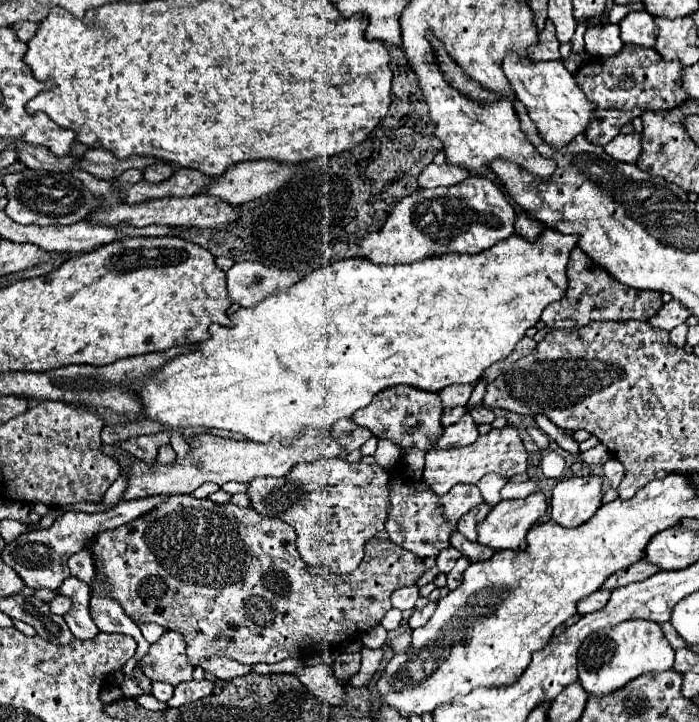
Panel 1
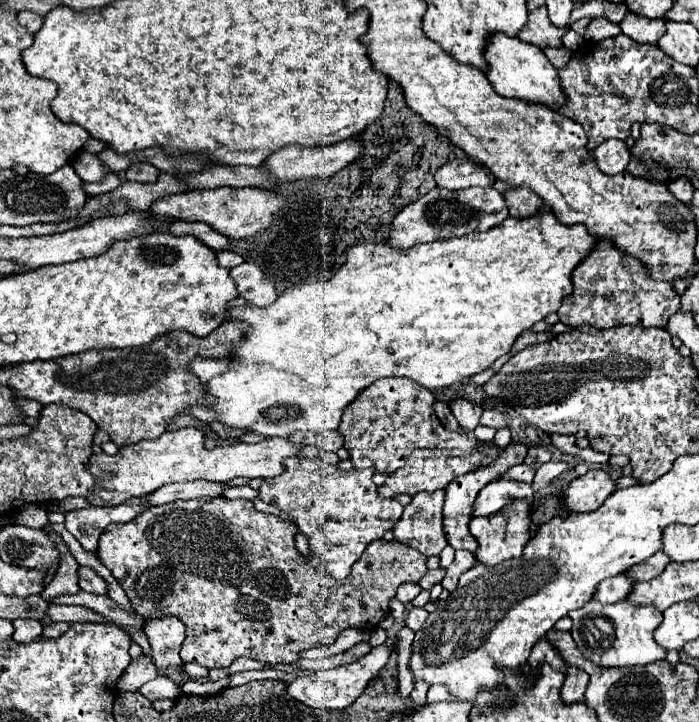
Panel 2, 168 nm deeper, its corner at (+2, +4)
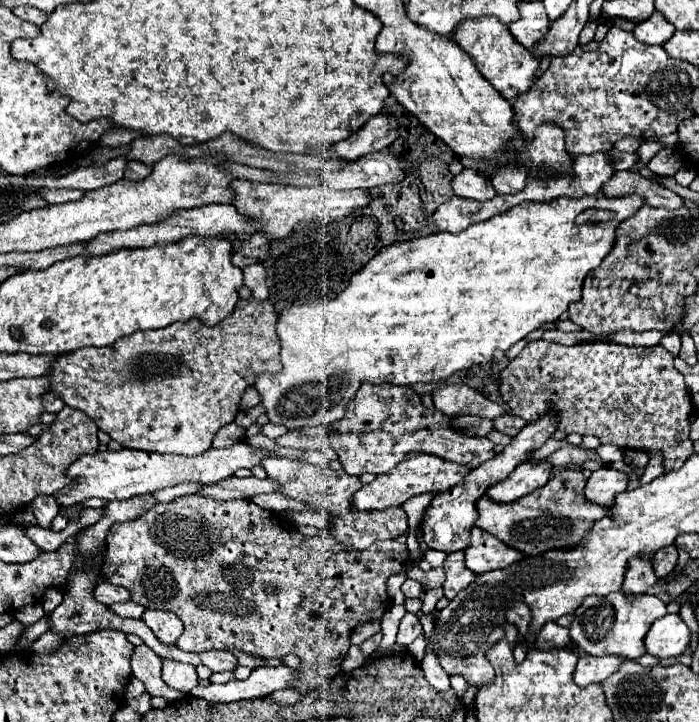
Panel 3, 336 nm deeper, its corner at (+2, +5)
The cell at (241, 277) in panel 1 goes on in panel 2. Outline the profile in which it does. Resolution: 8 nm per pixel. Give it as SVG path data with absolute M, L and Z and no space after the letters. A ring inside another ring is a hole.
M241 263L231 269L231 277L237 283L239 295L255 307L267 307L277 299L275 285L255 263Z

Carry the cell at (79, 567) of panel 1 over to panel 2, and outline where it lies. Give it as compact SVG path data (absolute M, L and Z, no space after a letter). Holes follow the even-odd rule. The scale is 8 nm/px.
M79 565L77 575L79 575L79 587L81 587L83 591L87 591L87 593L95 593L95 595L105 595L105 593L107 593L107 585L105 585L105 581L103 581L91 567Z

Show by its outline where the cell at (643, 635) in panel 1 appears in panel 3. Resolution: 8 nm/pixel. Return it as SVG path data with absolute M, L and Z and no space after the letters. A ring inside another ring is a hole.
M623 590L611 592L607 596L589 596L583 604L575 610L575 620L569 628L571 640L579 650L591 656L605 656L615 654L621 658L639 658L645 654L643 638L651 624L665 616L665 604L653 594L625 594Z

